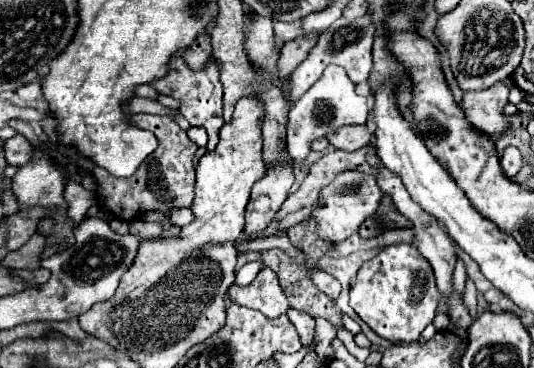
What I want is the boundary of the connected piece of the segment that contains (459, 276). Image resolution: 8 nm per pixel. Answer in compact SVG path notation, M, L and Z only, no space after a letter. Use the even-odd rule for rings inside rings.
M457 260L456 268L454 268L454 274L452 274L452 290L454 290L454 294L462 296L462 294L464 294L464 286L466 286L464 263L461 260Z

